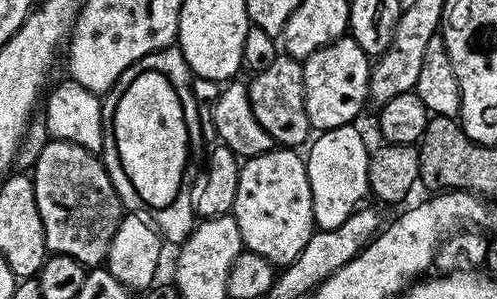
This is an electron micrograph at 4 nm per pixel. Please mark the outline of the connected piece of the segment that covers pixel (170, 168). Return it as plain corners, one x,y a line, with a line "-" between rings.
150,69
139,77
129,78
130,86
117,94
117,105
112,118
112,130
115,133
116,147
119,148
120,161
124,171
132,181
132,187
146,197
151,210
167,208
184,189
182,176
186,173
186,160
190,157
192,144
189,129
186,126
185,113
182,110
181,99
174,89
173,82
165,72
157,73

